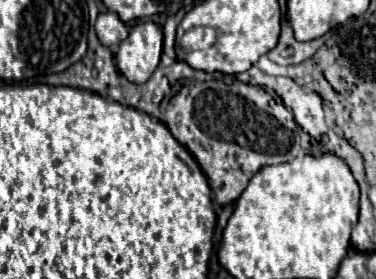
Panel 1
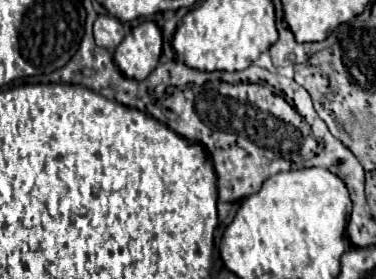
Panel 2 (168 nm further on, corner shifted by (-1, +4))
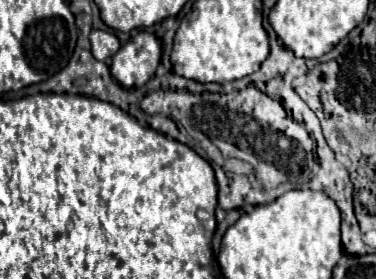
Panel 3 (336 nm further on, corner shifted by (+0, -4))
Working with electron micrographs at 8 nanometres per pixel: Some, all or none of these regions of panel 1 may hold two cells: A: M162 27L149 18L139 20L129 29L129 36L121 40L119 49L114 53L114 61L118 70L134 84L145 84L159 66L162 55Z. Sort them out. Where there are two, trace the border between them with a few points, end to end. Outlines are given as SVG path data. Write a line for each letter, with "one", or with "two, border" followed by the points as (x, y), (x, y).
A: one

